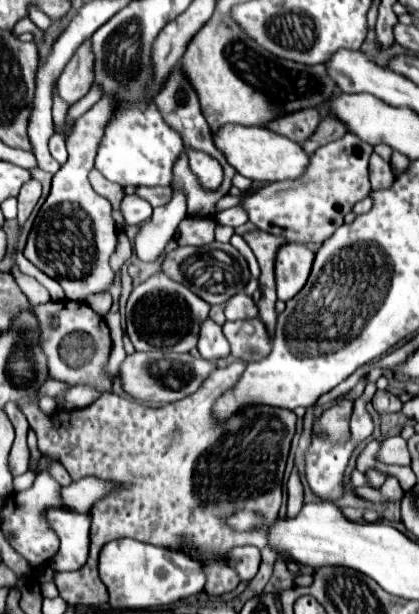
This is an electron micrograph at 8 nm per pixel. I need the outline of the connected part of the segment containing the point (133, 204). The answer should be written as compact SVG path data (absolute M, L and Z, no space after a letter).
M131 194L131 196L125 196L121 200L121 214L125 218L125 224L131 226L131 224L141 224L145 220L149 220L153 208L147 200L141 200L139 196Z

